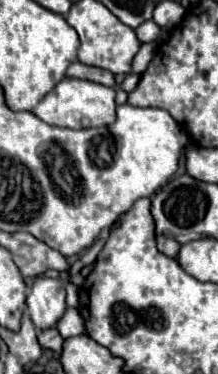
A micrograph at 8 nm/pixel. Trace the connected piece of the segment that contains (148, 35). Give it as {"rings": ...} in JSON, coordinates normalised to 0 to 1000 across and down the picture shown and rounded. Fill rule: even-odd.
{"rings":[[[665,56],[656,67],[638,67],[638,72],[619,78],[619,88],[628,88],[628,104],[638,104],[647,115],[693,115],[693,110],[720,110],[720,104],[729,104],[739,78],[729,78],[720,67],[702,67],[702,56]]]}

